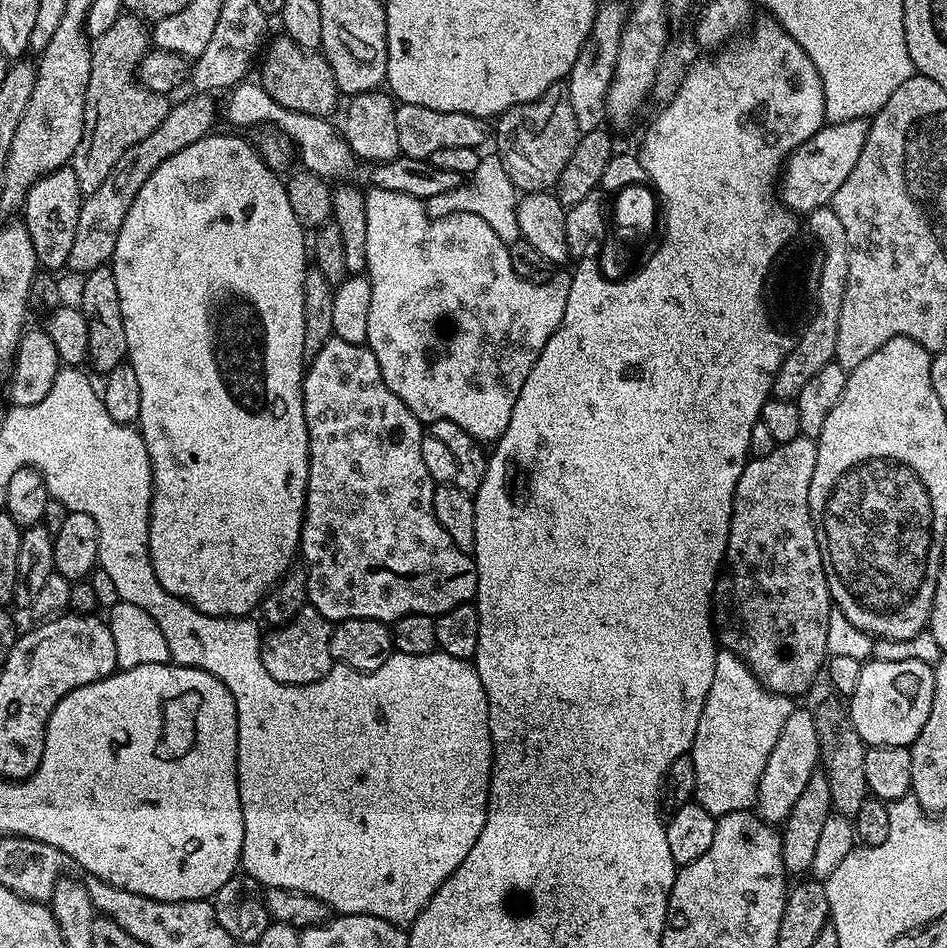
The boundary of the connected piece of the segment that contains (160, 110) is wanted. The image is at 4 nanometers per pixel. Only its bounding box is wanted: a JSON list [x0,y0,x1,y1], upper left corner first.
[70,14,170,196]

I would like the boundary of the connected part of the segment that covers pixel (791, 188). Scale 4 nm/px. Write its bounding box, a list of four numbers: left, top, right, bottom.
[778,119,869,214]

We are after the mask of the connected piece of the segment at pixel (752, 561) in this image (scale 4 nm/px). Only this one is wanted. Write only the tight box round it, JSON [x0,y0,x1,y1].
[712,435,834,698]

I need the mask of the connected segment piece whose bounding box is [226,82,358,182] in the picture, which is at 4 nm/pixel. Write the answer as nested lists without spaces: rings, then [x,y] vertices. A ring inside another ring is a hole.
[[[243,82],[231,89],[227,93],[228,97],[228,120],[232,124],[237,124],[240,128],[248,128],[251,124],[266,124],[262,126],[271,126],[273,129],[279,129],[294,145],[295,155],[298,160],[301,160],[303,167],[307,171],[315,172],[317,176],[323,176],[325,178],[333,178],[335,181],[344,182],[356,172],[358,167],[358,161],[356,155],[350,150],[350,146],[346,142],[343,131],[339,127],[336,128],[331,123],[331,119],[323,116],[315,116],[314,114],[302,114],[301,112],[295,112],[289,108],[283,108],[278,102],[274,102],[274,98],[270,98],[270,94],[266,94],[266,90],[258,82]]]

